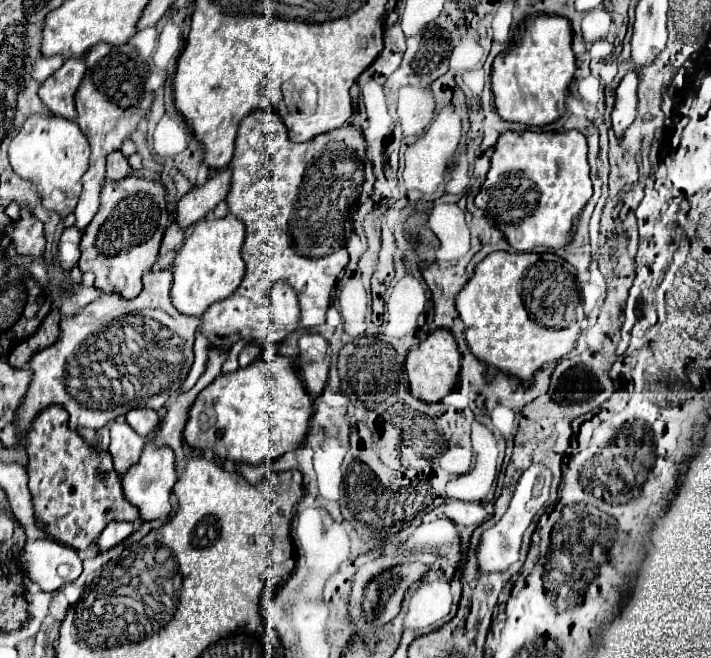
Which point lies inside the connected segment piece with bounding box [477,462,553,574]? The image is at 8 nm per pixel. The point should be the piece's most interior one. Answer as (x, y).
(499, 548)

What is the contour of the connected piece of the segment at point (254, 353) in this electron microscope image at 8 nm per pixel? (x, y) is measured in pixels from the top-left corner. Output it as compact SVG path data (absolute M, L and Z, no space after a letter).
M248 344L239 355L239 366L245 368L252 363L261 353L261 347L256 344Z

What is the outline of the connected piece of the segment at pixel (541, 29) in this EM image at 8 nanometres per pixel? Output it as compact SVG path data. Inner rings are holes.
M533 16L525 22L521 44L503 52L493 62L491 90L497 114L507 122L545 126L565 114L565 98L575 72L571 26L563 16Z

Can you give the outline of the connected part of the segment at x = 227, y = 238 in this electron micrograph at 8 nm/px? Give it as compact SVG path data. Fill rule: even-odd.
M233 214L225 218L199 220L193 232L185 238L183 248L175 256L173 264L173 306L187 316L203 316L203 312L217 300L231 296L243 280L245 262L241 258L241 246L245 238L245 226Z

